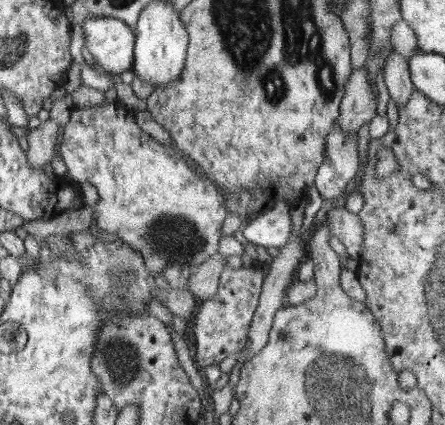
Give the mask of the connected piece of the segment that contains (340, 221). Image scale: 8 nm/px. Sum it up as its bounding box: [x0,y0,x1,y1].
[326,206,363,260]

